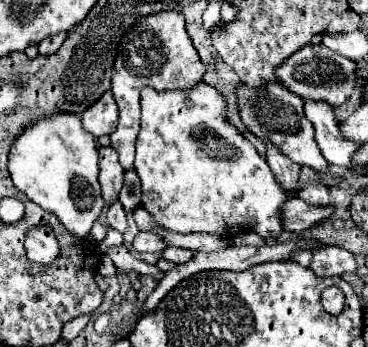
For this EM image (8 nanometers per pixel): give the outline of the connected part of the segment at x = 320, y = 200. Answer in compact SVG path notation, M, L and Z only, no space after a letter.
M315 183L315 185L309 185L305 189L299 191L299 197L309 203L309 205L315 205L315 207L323 207L329 203L331 199L331 193L329 189L323 185L323 183Z

